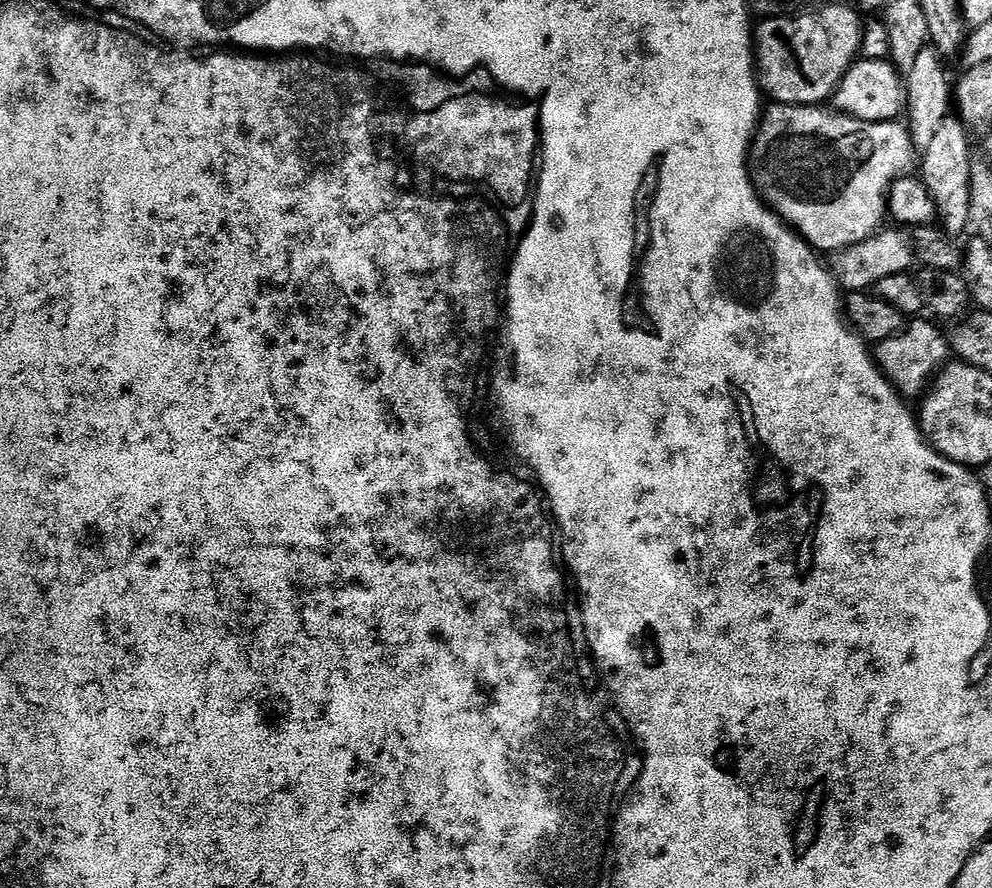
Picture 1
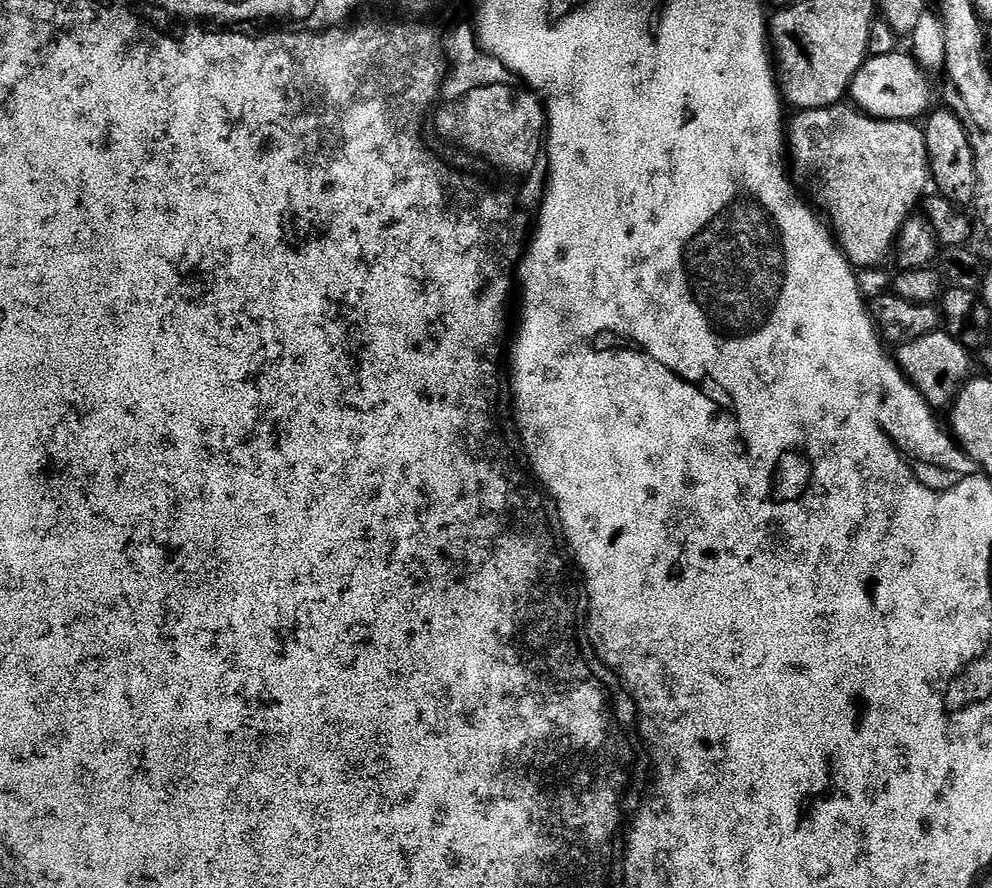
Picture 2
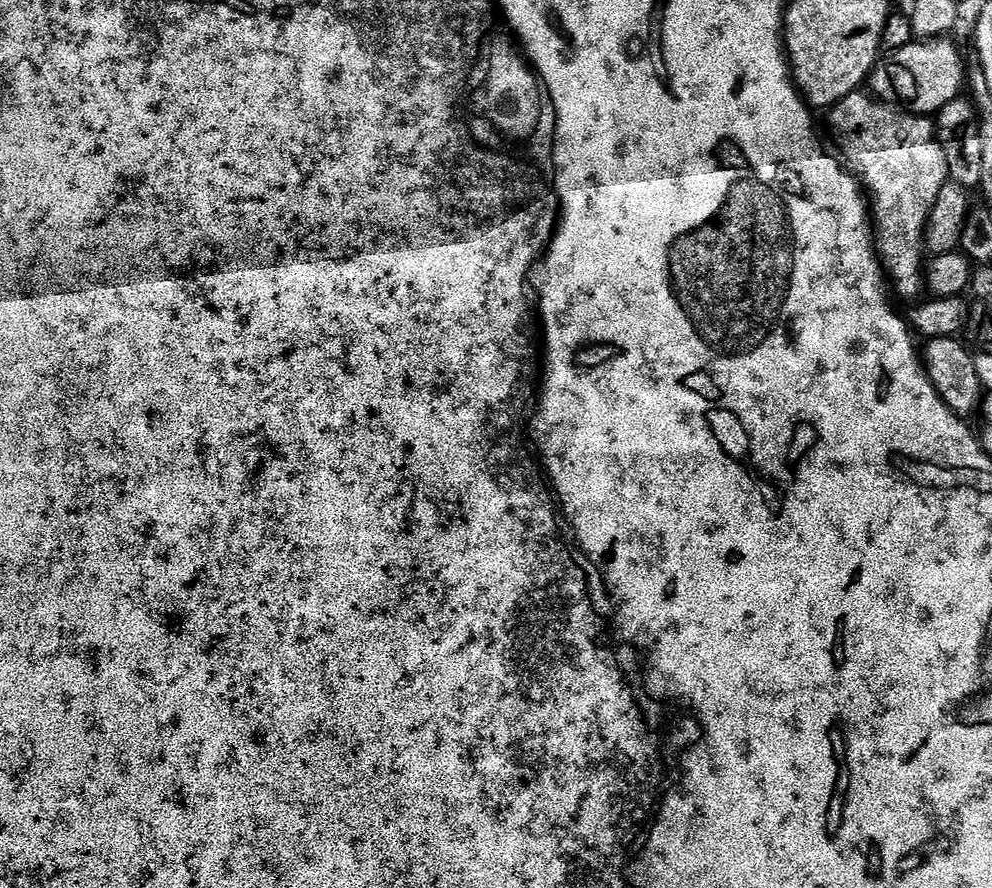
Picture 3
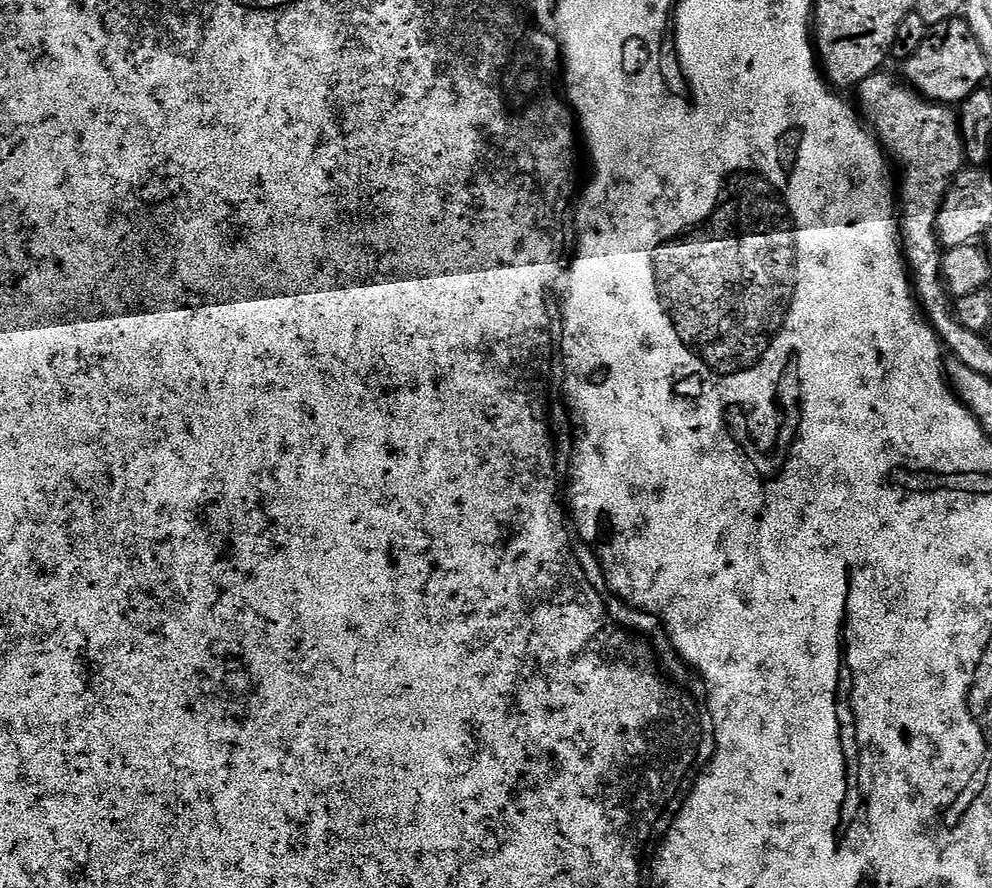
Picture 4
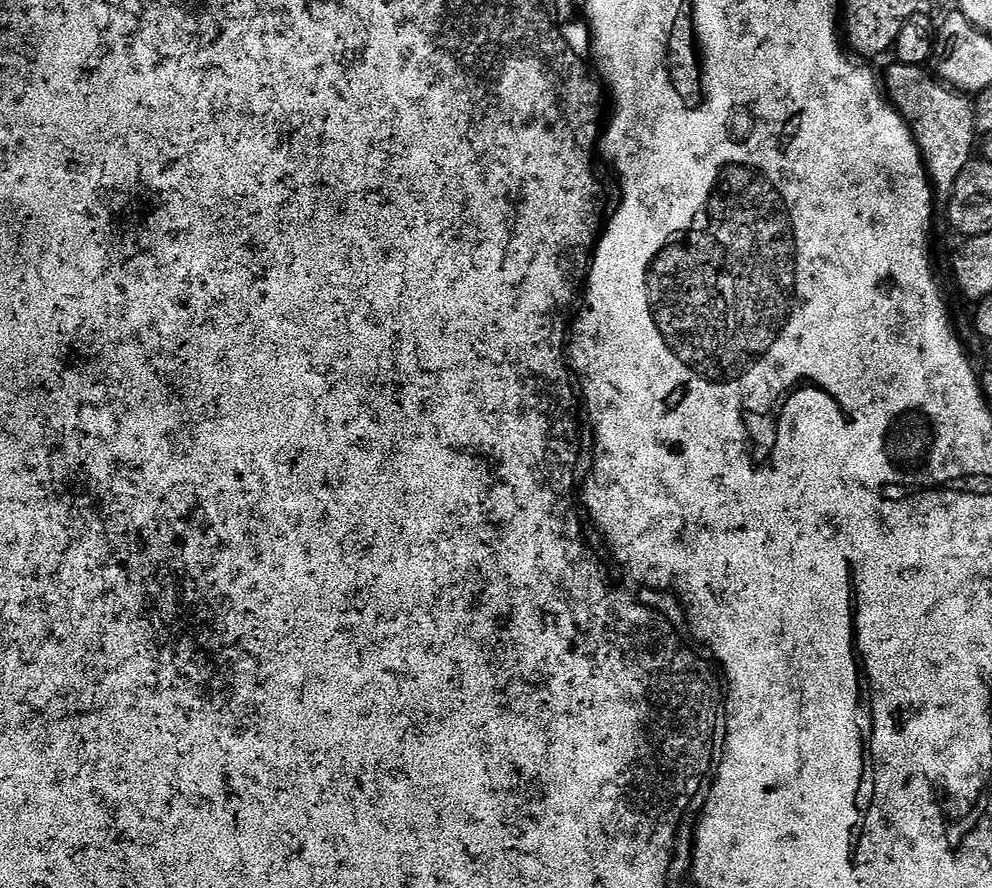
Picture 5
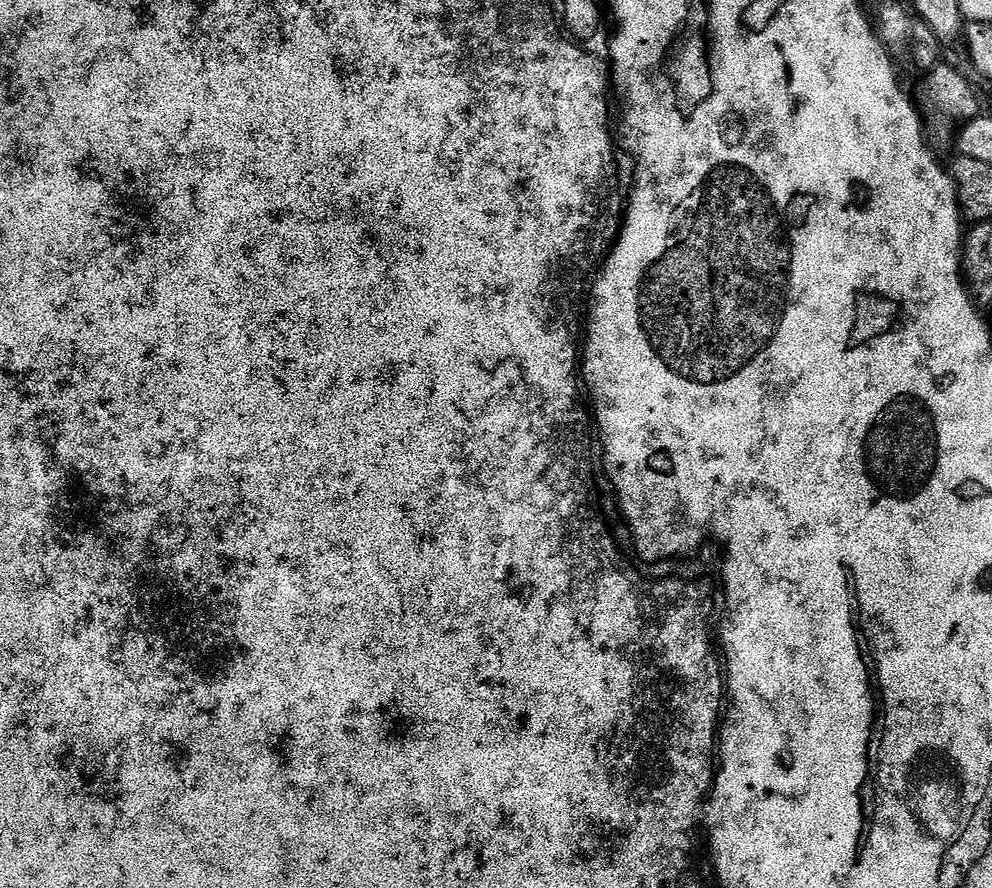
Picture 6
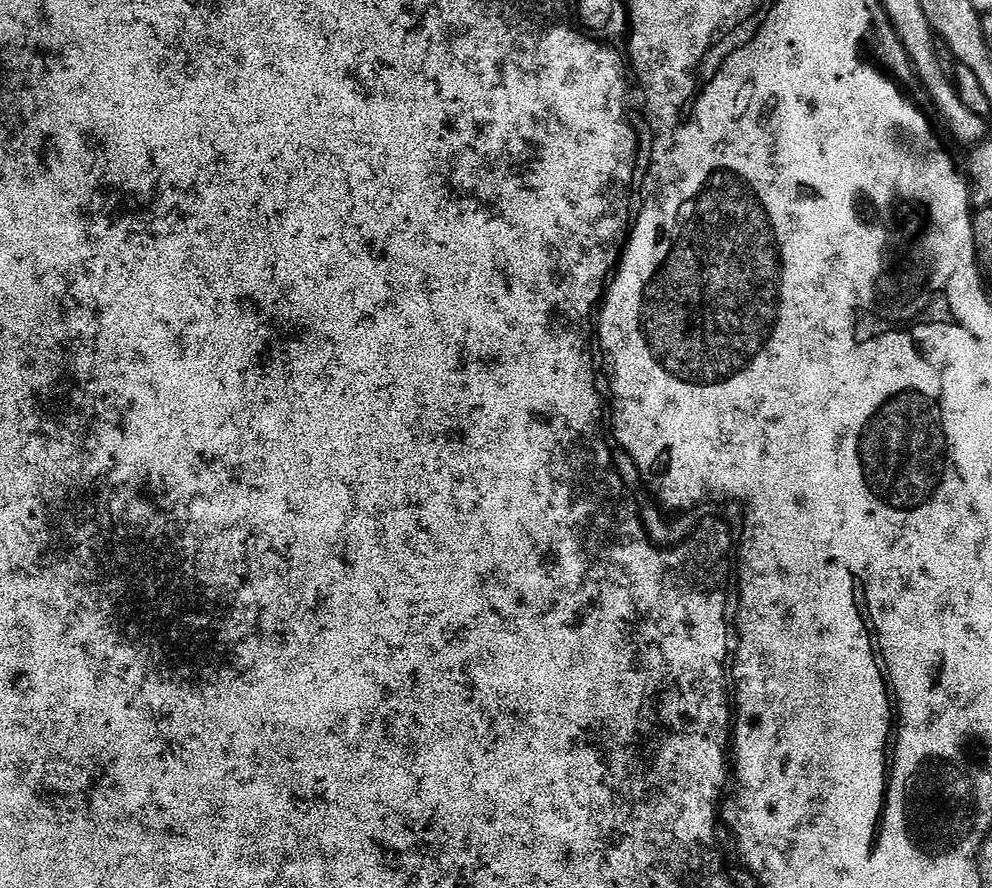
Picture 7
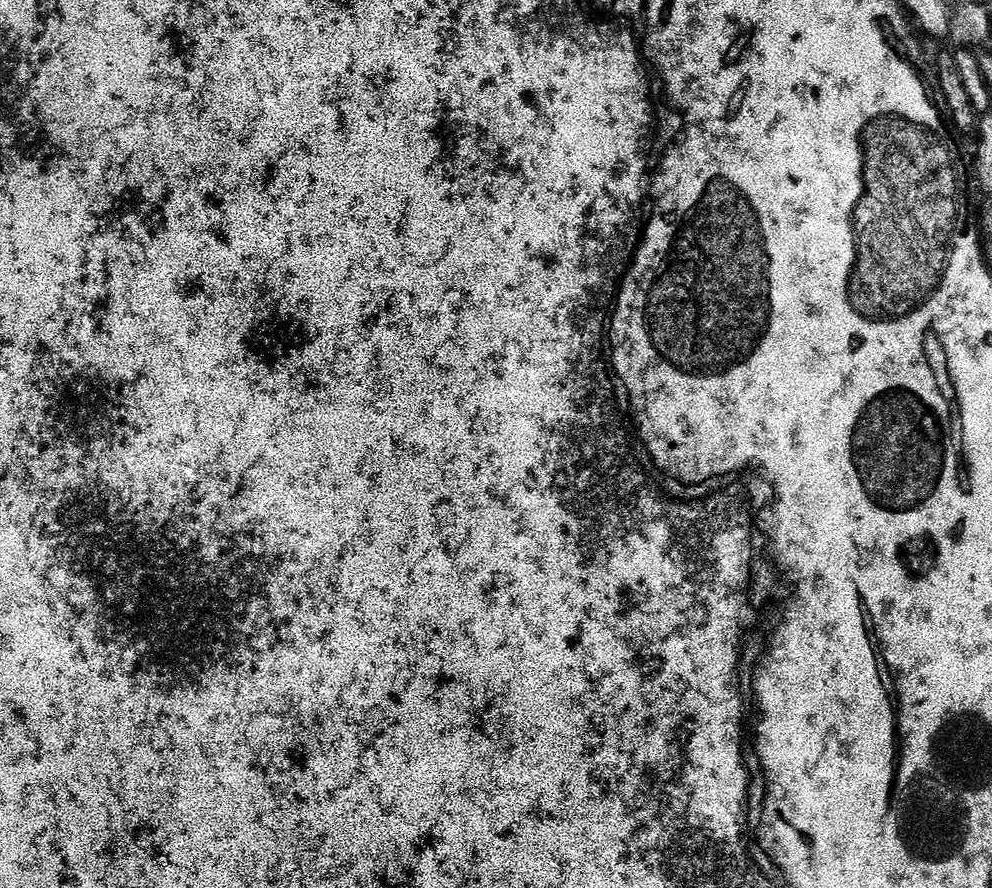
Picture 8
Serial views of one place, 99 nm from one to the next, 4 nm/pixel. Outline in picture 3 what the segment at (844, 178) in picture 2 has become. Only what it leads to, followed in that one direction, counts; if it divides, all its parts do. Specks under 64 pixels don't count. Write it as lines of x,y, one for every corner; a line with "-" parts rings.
868,90
846,94
846,98
834,105
827,116
828,124
832,127
837,142
840,143
839,155
843,163
860,181
866,193
866,200
870,205
870,224
874,229
874,247
880,267
885,277
891,283
892,280
896,283
896,292
902,299
919,301
926,292
924,231
928,228
930,210
934,210
934,202
938,202
942,186
950,180
946,154
944,147
940,145
938,129
929,117
917,116
911,111
885,104
884,101
877,100

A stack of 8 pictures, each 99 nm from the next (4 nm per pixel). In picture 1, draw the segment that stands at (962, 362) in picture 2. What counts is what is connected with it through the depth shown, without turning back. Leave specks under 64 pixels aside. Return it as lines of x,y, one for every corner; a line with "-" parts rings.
913,319
911,323
900,329
897,336
879,341
875,345
876,352
874,348
876,368
883,373
887,382
897,389
901,397
904,398
909,398
908,396
923,397
930,381
950,360
950,342
945,333
943,336
936,329
939,327
931,319
920,319

